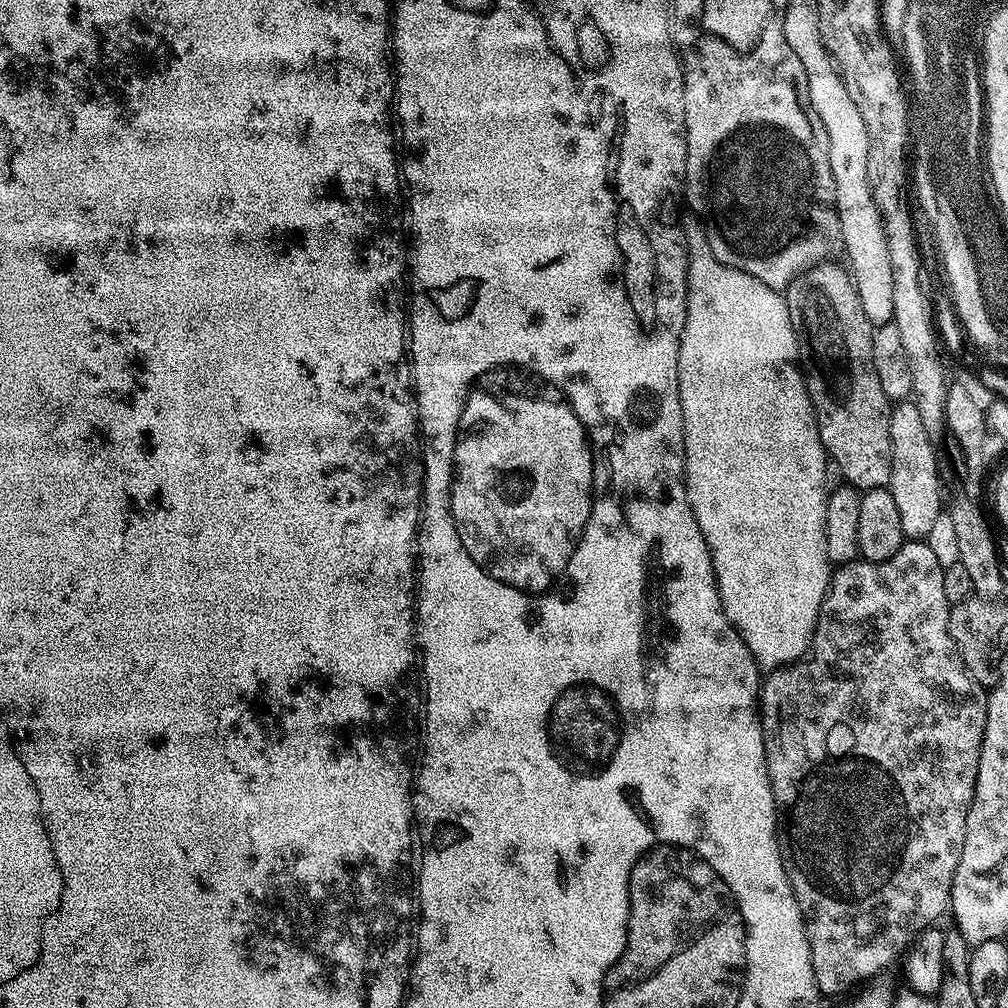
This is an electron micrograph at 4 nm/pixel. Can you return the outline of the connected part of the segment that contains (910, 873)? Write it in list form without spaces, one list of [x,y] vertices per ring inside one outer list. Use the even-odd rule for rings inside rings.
[[[920,538],[905,539],[888,560],[877,562],[857,558],[839,565],[831,573],[828,592],[824,595],[808,651],[793,664],[769,671],[760,686],[758,715],[760,729],[764,732],[768,781],[776,803],[780,857],[784,859],[784,869],[794,890],[794,898],[804,915],[814,982],[825,997],[844,991],[847,993],[879,977],[883,968],[909,949],[917,934],[933,927],[936,919],[943,912],[945,915],[950,908],[952,883],[958,870],[958,858],[962,858],[962,842],[966,842],[966,818],[978,778],[978,762],[988,713],[988,692],[985,685],[979,684],[968,673],[954,646],[954,638],[950,638],[950,605],[946,590],[942,590],[944,570],[928,543]]]

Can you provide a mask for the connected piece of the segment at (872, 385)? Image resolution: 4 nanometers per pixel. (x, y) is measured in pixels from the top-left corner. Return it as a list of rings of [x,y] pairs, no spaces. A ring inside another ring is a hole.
[[[829,258],[821,259],[812,265],[811,268],[805,268],[790,283],[788,283],[786,291],[783,293],[784,301],[788,304],[790,310],[790,322],[792,329],[796,335],[796,346],[798,349],[798,363],[804,374],[804,385],[808,391],[809,398],[812,399],[812,411],[814,413],[814,421],[816,420],[815,435],[822,442],[824,451],[829,460],[838,462],[842,466],[842,474],[845,481],[851,487],[857,490],[865,490],[874,487],[883,488],[887,485],[890,464],[892,461],[892,447],[890,446],[890,424],[888,422],[888,414],[890,411],[890,401],[888,395],[882,390],[882,384],[878,382],[878,374],[874,370],[874,362],[872,361],[872,334],[874,331],[873,324],[868,321],[866,314],[862,310],[862,302],[858,298],[858,290],[856,284],[851,278],[849,269],[843,263],[835,264]]]

